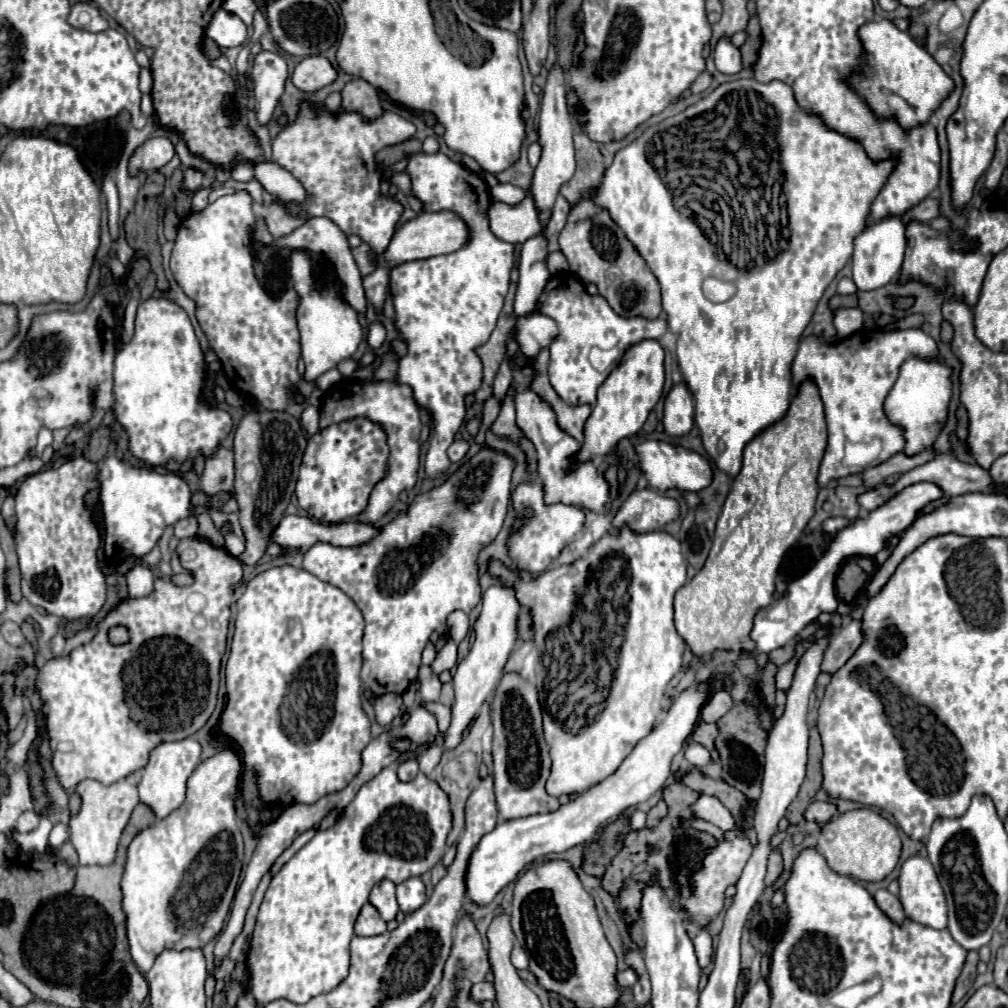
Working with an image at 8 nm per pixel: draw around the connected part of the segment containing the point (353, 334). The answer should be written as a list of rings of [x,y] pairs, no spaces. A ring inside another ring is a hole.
[[[298,251],[290,257],[290,273],[294,281],[294,289],[300,295],[298,305],[298,329],[300,329],[300,343],[302,343],[302,359],[306,363],[304,379],[314,381],[318,375],[334,369],[340,361],[352,357],[362,341],[362,327],[358,323],[356,311],[342,301],[338,291],[330,285],[324,289],[318,287],[320,279],[314,279],[324,265],[314,265],[308,251]]]

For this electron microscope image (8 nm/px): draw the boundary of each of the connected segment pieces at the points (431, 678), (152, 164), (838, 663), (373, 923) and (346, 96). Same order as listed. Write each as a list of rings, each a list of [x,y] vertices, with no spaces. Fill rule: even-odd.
[[[420,665],[418,683],[420,683],[420,691],[418,691],[418,703],[420,705],[426,705],[430,701],[438,701],[442,683],[438,681],[438,675],[432,671],[432,667]]]
[[[152,137],[144,141],[130,157],[130,175],[140,171],[156,171],[174,157],[174,145],[166,137]]]
[[[858,619],[848,621],[828,643],[826,651],[824,651],[824,659],[822,659],[822,673],[836,673],[852,655],[854,651],[860,647],[862,643],[862,623]]]
[[[366,903],[358,915],[354,933],[370,937],[370,935],[380,935],[384,931],[386,931],[386,921],[380,917],[380,913],[370,903]]]
[[[354,79],[346,83],[346,87],[342,89],[342,109],[358,113],[366,121],[374,121],[384,113],[380,107],[378,91],[364,79]]]

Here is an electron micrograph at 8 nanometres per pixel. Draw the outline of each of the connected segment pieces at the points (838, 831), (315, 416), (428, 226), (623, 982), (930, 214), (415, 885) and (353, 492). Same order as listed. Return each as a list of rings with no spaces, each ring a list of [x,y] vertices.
[[[866,807],[838,815],[836,819],[828,821],[818,835],[818,851],[826,857],[828,865],[838,875],[854,877],[860,881],[882,881],[886,875],[890,875],[898,865],[900,847],[902,843],[896,827]]]
[[[308,406],[301,415],[301,425],[309,436],[314,435],[319,430],[320,408]]]
[[[440,211],[440,213],[418,213],[414,219],[406,221],[402,227],[398,227],[388,243],[388,247],[382,253],[372,255],[372,263],[376,267],[386,267],[392,269],[396,265],[402,265],[406,261],[418,261],[418,259],[428,259],[434,255],[444,255],[460,249],[468,241],[468,227],[456,213],[452,211]]]
[[[624,969],[616,973],[616,983],[618,987],[632,987],[636,983],[636,973],[632,969]]]
[[[924,199],[920,205],[916,205],[914,209],[910,209],[906,215],[904,215],[904,221],[908,223],[910,219],[918,219],[918,221],[932,221],[934,217],[940,215],[940,201],[938,199]]]
[[[412,877],[400,885],[396,885],[396,897],[398,897],[398,905],[400,911],[404,915],[414,913],[416,909],[420,909],[426,901],[426,889],[424,883],[418,877]]]
[[[352,419],[320,429],[310,437],[298,471],[296,497],[302,509],[320,523],[338,523],[354,519],[368,505],[372,485],[386,473],[388,445],[384,431],[366,419]]]

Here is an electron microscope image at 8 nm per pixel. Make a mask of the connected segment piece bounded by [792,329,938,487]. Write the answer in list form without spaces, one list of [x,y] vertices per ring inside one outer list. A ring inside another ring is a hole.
[[[862,329],[832,345],[820,341],[816,335],[802,339],[792,363],[794,385],[800,385],[808,377],[818,383],[828,423],[828,447],[818,475],[820,487],[824,487],[830,479],[861,473],[852,470],[878,465],[888,457],[904,451],[904,429],[888,421],[884,413],[884,399],[898,379],[900,365],[910,357],[938,357],[934,339],[928,337],[922,329]]]

